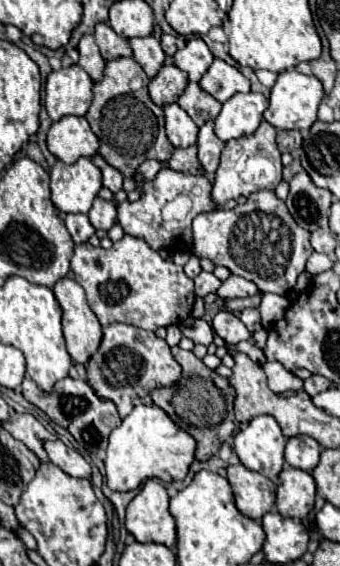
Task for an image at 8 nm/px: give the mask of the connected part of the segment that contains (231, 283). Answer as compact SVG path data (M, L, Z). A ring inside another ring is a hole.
M229 275L221 287L217 289L217 297L219 299L237 299L237 297L249 297L249 295L255 295L259 293L259 289L255 287L255 283L243 279L243 277L237 277L237 275Z

